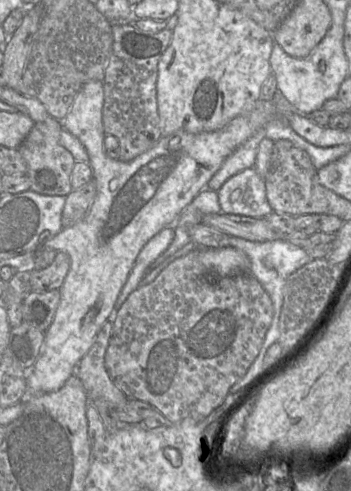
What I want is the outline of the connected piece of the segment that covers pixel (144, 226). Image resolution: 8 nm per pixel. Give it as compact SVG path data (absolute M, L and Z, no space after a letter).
M91 80L83 84L64 119L62 128L77 137L84 145L89 165L96 183L96 196L86 215L74 225L63 228L55 237L46 241L38 250L63 251L70 258L70 269L60 287L60 303L53 322L45 331L41 353L27 372L28 394L49 393L59 390L75 374L77 365L93 345L97 334L109 319L115 302L124 286L136 258L143 246L159 231L173 226L184 208L206 187L210 178L219 170L224 160L242 143L265 126L276 115L272 100L258 100L247 112L233 118L221 129L202 133L176 131L159 141L131 161L108 157L104 149L102 109L104 104L103 82Z

